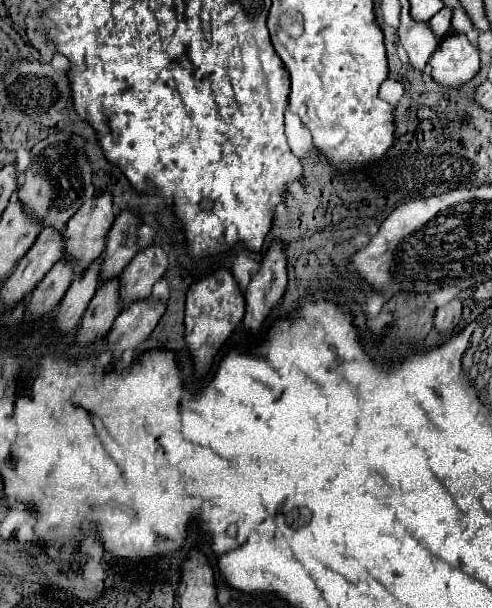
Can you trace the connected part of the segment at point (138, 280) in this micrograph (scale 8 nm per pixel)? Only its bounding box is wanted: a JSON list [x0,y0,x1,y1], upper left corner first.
[120,244,168,308]

